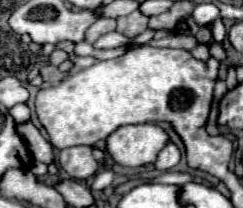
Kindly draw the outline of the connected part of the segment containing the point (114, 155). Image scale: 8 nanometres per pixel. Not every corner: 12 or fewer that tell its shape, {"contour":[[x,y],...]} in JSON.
{"contour":[[128,124],[106,138],[116,164],[152,164],[168,134]]}

